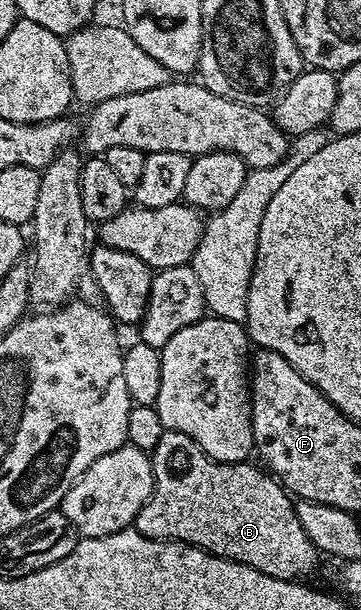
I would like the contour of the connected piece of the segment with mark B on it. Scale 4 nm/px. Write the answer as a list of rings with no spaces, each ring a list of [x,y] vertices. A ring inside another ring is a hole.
[[[166,429],[163,439],[155,443],[151,460],[153,494],[135,522],[137,532],[144,537],[183,541],[284,581],[300,582],[316,567],[319,550],[299,523],[294,498],[264,468],[216,461],[174,429]]]

